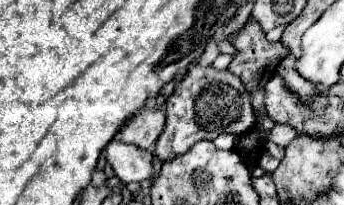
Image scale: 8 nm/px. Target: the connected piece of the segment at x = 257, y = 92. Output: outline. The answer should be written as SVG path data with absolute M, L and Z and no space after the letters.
M249 20L237 34L233 34L229 38L229 42L237 48L237 54L233 56L231 64L229 64L229 70L241 78L241 82L245 84L245 88L251 92L253 96L253 108L265 116L265 82L271 80L271 76L275 76L277 72L277 66L279 62L289 54L289 48L283 44L283 42L269 42L265 38L265 32L261 30L261 26L253 20Z

